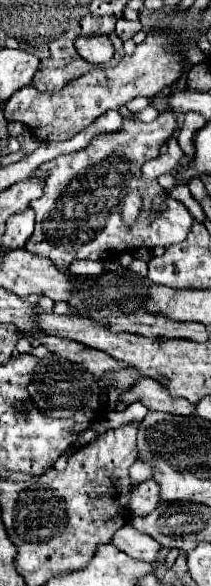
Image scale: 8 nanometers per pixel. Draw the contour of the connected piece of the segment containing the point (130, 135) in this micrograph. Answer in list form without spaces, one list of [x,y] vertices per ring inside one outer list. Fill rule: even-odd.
[[[172,111],[160,113],[152,123],[124,119],[120,131],[100,133],[86,149],[42,163],[36,173],[46,173],[44,195],[30,203],[36,213],[36,229],[26,241],[26,249],[52,259],[58,269],[66,271],[74,259],[102,261],[138,245],[170,247],[182,243],[194,221],[188,209],[176,199],[166,199],[166,209],[154,213],[152,199],[162,193],[162,187],[158,181],[142,181],[140,169],[128,169],[142,167],[146,161],[156,159],[160,147],[176,129],[178,119]],[[112,167],[120,167],[120,171],[110,171]],[[130,191],[140,191],[142,195],[142,211],[134,225],[122,221],[122,203]]]

